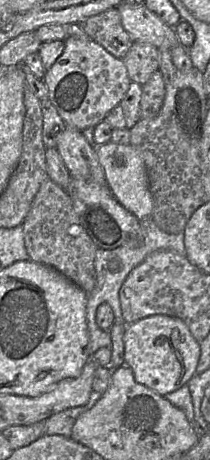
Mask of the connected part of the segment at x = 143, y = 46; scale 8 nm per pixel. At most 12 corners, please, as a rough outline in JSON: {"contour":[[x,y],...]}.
{"contour":[[134,41],[122,60],[142,85],[159,70],[160,51]]}

